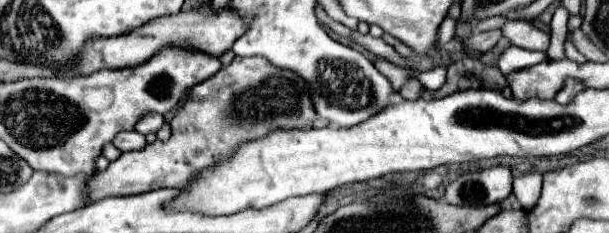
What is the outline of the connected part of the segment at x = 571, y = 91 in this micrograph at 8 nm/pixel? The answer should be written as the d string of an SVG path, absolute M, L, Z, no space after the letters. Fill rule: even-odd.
M568 79L566 85L564 85L564 89L556 95L556 101L562 103L562 105L566 105L566 103L570 103L582 89L584 89L582 83L578 83L578 81L574 81L574 79Z

